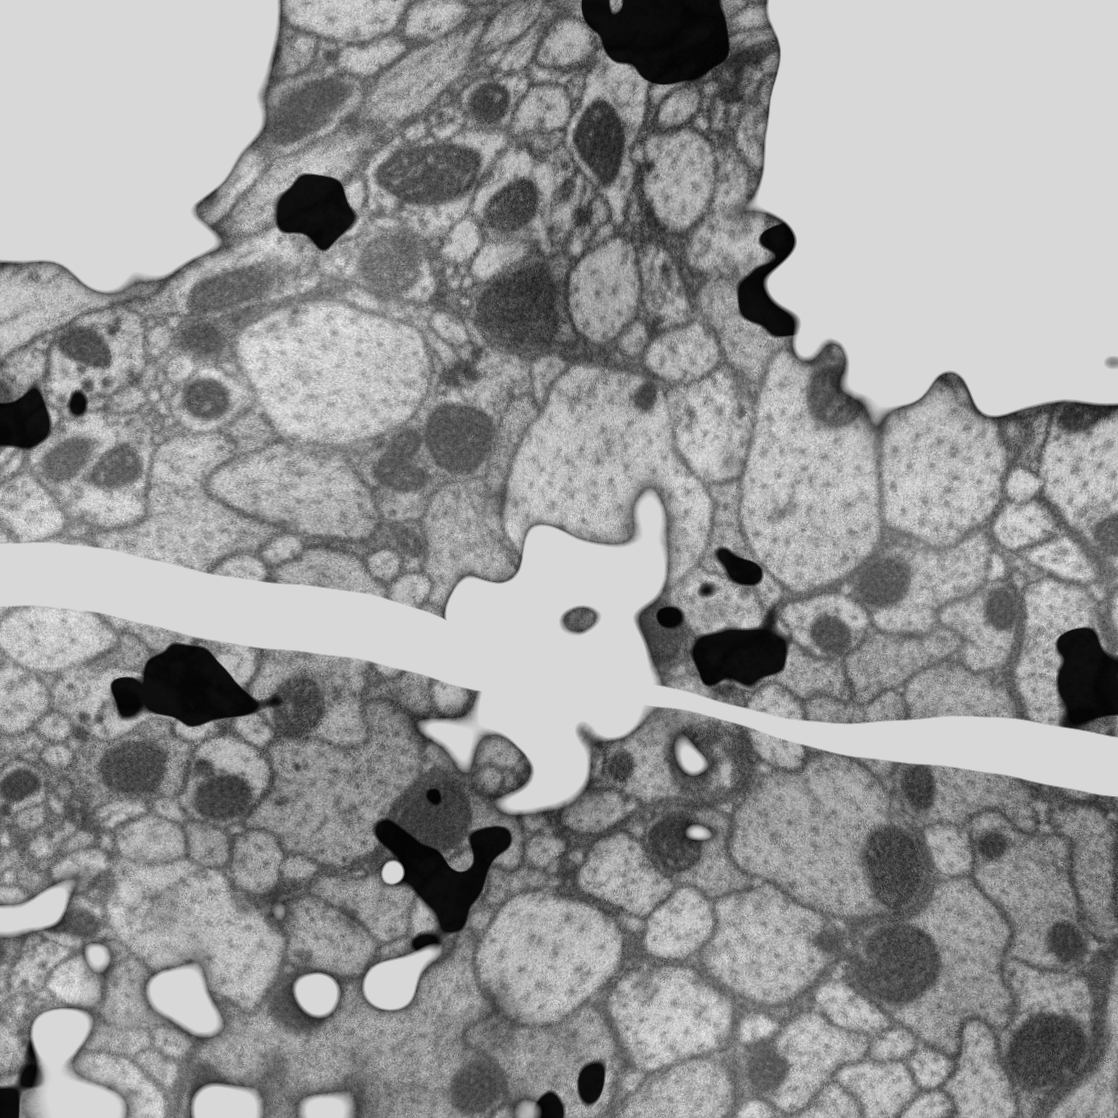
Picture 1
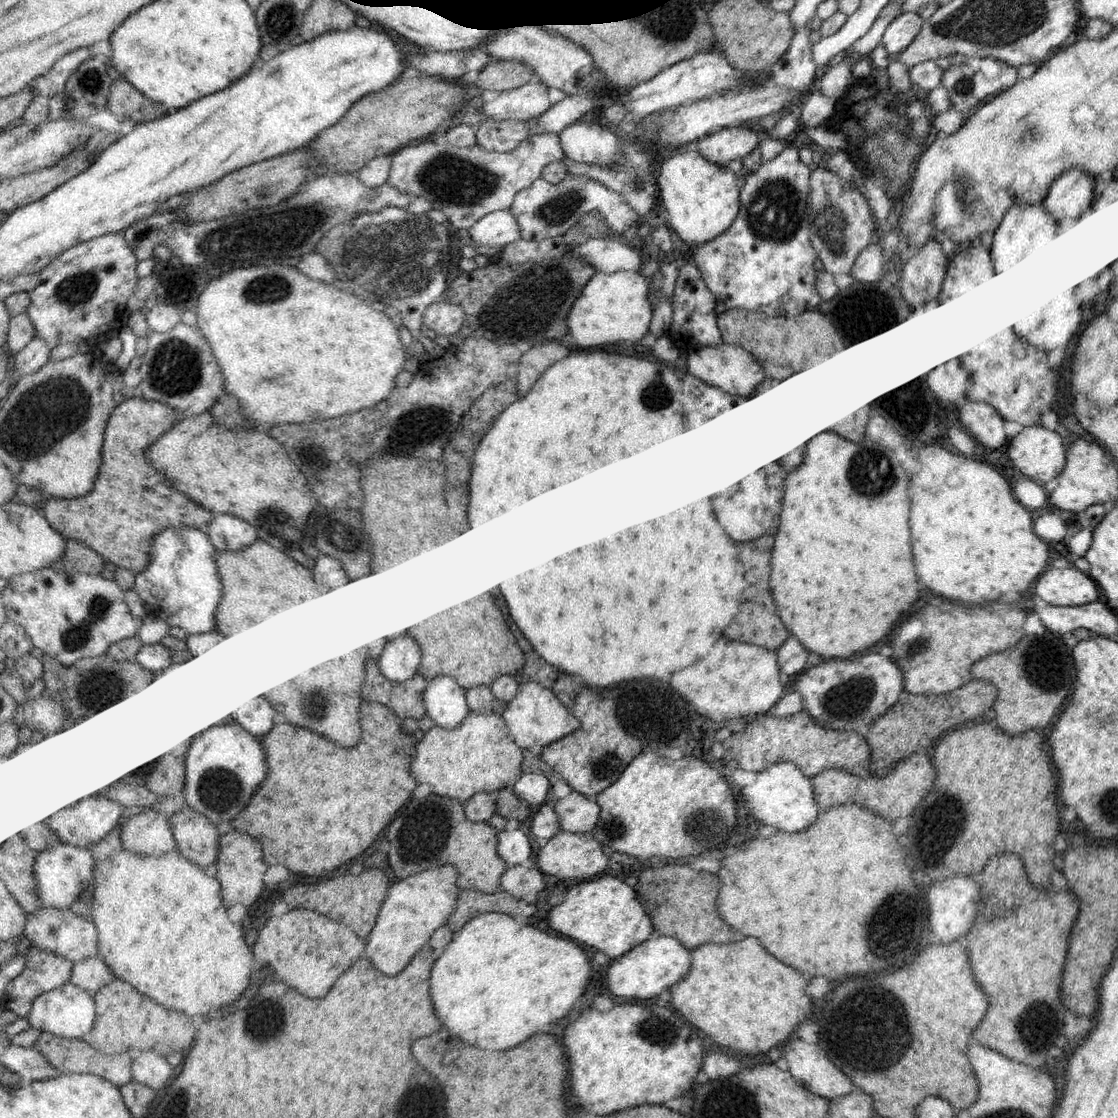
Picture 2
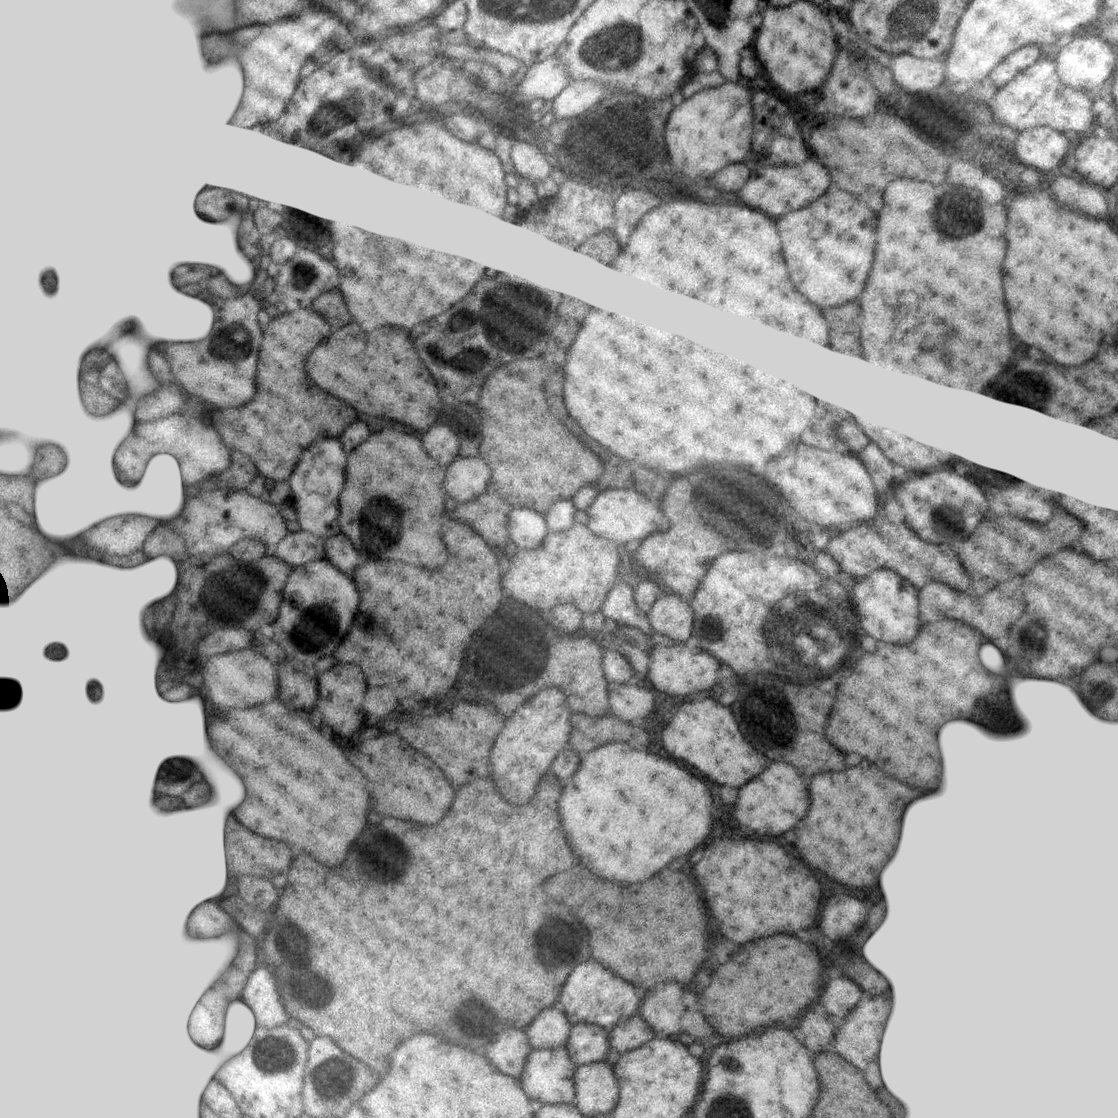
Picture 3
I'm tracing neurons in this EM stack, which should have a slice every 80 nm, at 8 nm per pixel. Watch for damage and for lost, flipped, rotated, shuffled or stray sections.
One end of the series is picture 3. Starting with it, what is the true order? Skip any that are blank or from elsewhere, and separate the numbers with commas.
3, 1, 2

